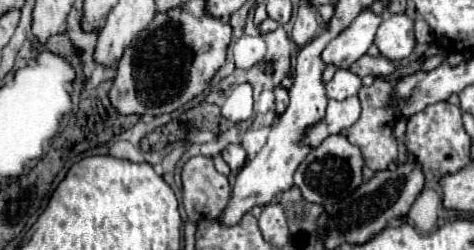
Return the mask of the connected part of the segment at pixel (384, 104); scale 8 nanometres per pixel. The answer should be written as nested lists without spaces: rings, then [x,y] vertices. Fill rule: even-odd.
[[[376,77],[370,87],[362,87],[360,93],[358,93],[360,103],[362,103],[362,115],[348,129],[348,141],[352,145],[360,147],[362,157],[364,157],[364,165],[370,167],[372,171],[386,169],[398,157],[398,145],[396,145],[394,135],[392,135],[392,129],[394,129],[396,119],[398,119],[398,111],[396,111],[394,101],[392,101],[392,87],[394,87],[394,83],[396,83],[396,79],[386,81],[382,77]]]

